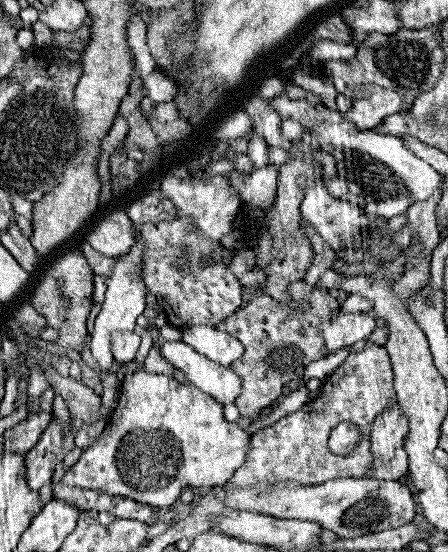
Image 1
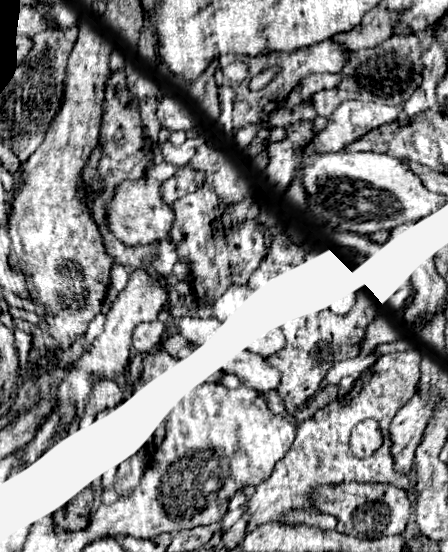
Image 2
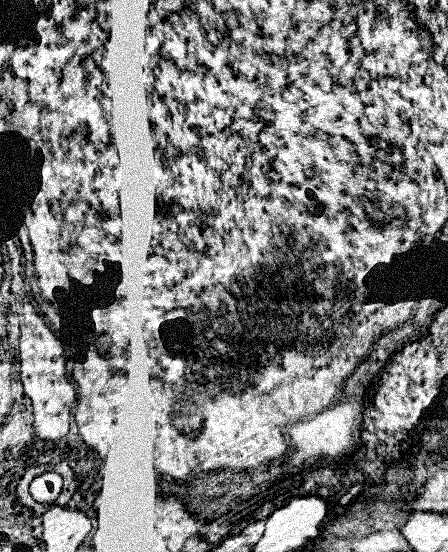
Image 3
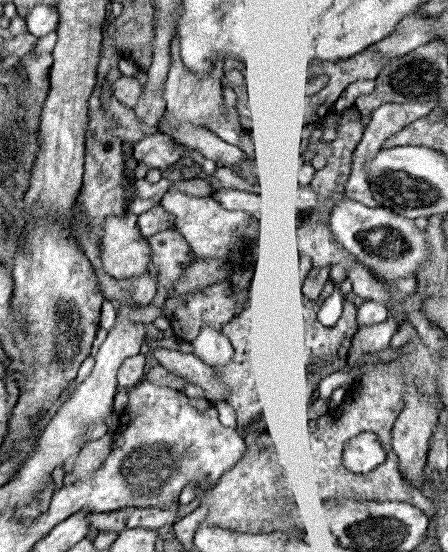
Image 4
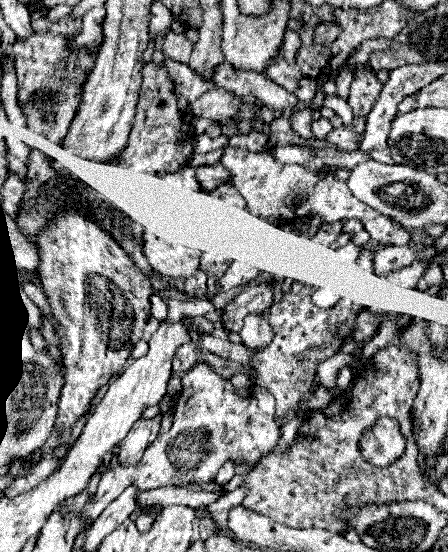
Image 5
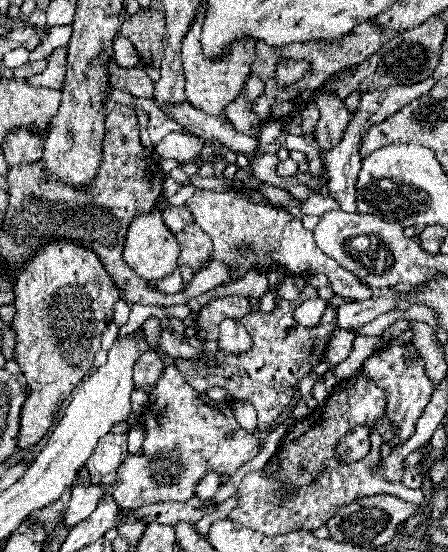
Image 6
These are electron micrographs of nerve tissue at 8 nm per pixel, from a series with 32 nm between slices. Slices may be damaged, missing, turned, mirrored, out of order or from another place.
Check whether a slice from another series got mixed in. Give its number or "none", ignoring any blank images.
3

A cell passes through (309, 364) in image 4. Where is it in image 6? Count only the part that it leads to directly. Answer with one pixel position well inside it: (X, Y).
(284, 351)

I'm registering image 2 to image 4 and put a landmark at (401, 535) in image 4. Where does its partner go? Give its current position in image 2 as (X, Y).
(387, 519)

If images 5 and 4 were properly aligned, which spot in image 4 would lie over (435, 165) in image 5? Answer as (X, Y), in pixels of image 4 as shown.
(416, 207)

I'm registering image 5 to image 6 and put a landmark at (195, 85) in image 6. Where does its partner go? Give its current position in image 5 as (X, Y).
(233, 39)

